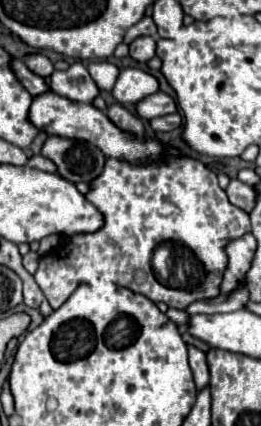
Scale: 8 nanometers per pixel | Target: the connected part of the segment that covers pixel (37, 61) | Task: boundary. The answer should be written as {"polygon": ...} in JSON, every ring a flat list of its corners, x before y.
{"polygon":[[28,54,28,56,24,56,22,60,24,60,24,64,26,64,34,74,38,74,38,76,42,76,42,78,48,78,48,76,54,72,52,62,50,62,46,56,42,56,42,54]]}

